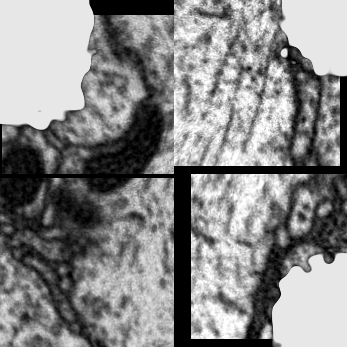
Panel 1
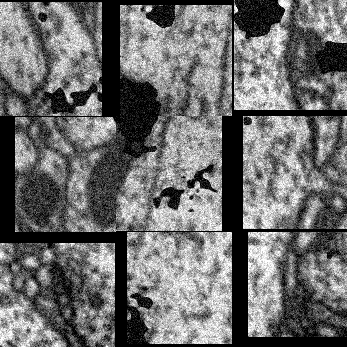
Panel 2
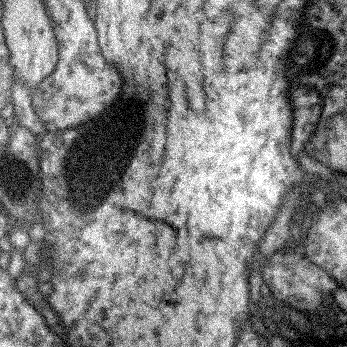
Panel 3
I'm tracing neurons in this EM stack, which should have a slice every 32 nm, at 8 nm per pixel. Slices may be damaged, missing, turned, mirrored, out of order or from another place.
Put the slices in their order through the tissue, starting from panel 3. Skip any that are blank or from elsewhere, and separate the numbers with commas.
3, 2, 1

